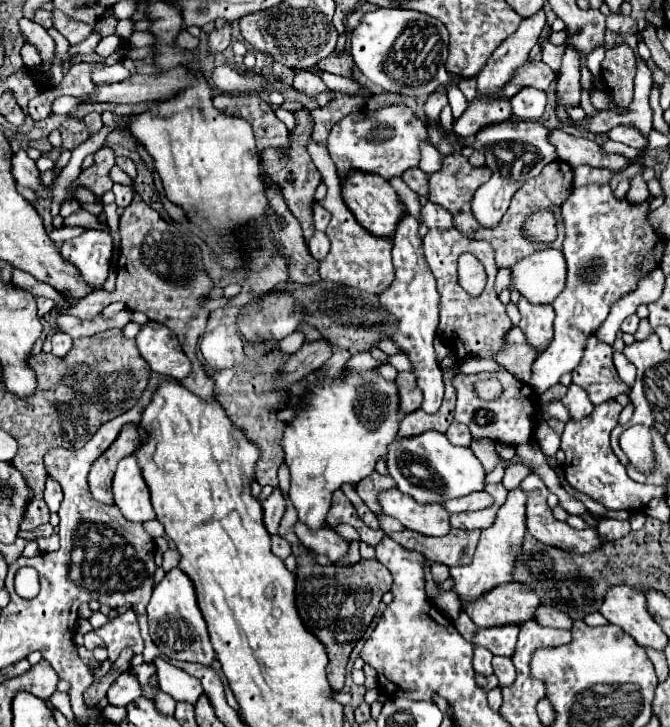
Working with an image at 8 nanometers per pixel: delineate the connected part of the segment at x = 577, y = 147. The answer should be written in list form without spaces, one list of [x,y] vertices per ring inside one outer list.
[[[560,127],[550,129],[548,141],[554,145],[556,155],[572,167],[578,167],[578,165],[608,165],[616,171],[622,171],[628,165],[628,159],[624,155],[618,155],[618,153],[604,155],[594,141],[572,137],[572,135],[564,133]]]

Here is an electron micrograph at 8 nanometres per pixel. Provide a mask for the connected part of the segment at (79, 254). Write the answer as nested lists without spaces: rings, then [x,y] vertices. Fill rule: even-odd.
[[[88,229],[84,235],[64,241],[60,253],[70,265],[78,269],[82,279],[94,291],[102,289],[112,257],[112,237],[108,231]]]

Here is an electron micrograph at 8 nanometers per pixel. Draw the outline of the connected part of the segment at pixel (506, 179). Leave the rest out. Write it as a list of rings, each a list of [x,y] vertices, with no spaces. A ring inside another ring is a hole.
[[[510,117],[506,121],[500,121],[500,123],[484,125],[476,133],[474,149],[484,153],[486,167],[492,169],[490,181],[484,183],[478,191],[475,191],[474,197],[472,197],[472,213],[474,213],[476,221],[484,229],[496,227],[500,223],[500,219],[504,217],[512,195],[528,179],[540,175],[544,165],[548,165],[550,161],[558,159],[556,155],[544,155],[544,127],[542,127],[542,123],[530,121],[526,125],[526,121],[520,121],[520,119],[514,119],[514,117]]]

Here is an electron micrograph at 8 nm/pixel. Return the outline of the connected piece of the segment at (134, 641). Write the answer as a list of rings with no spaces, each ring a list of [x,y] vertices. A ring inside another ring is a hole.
[[[126,609],[118,617],[108,621],[100,629],[96,629],[96,635],[106,643],[110,661],[116,661],[120,651],[124,651],[124,649],[132,649],[136,654],[142,653],[144,650],[144,641],[140,635],[140,629],[138,629],[134,609]]]

